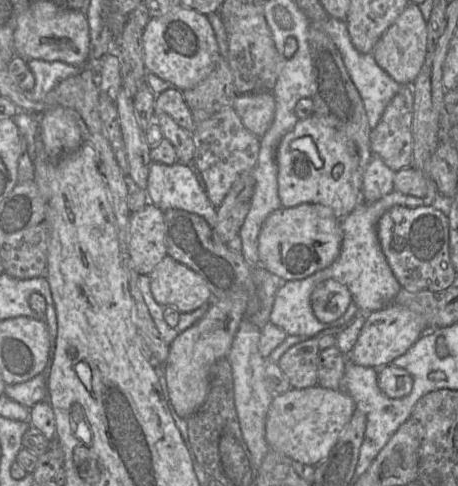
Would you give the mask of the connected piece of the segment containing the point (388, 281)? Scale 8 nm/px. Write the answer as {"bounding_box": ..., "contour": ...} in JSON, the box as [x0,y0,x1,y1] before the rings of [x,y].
{"bounding_box":[320,190,429,313],"contour":[[[396,190],[373,203],[366,203],[361,196],[360,202],[341,220],[343,239],[340,254],[331,265],[320,272],[320,275],[327,276],[323,281],[334,279],[344,284],[360,312],[370,313],[391,304],[401,286],[382,251],[377,234],[378,222],[382,215],[394,206],[414,208],[427,203],[429,201],[425,198],[403,194]]]}

